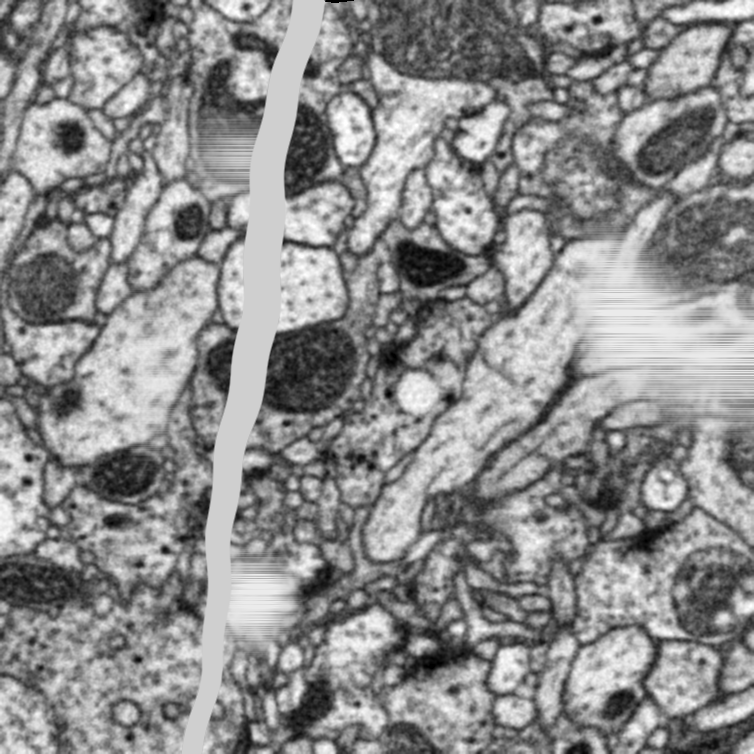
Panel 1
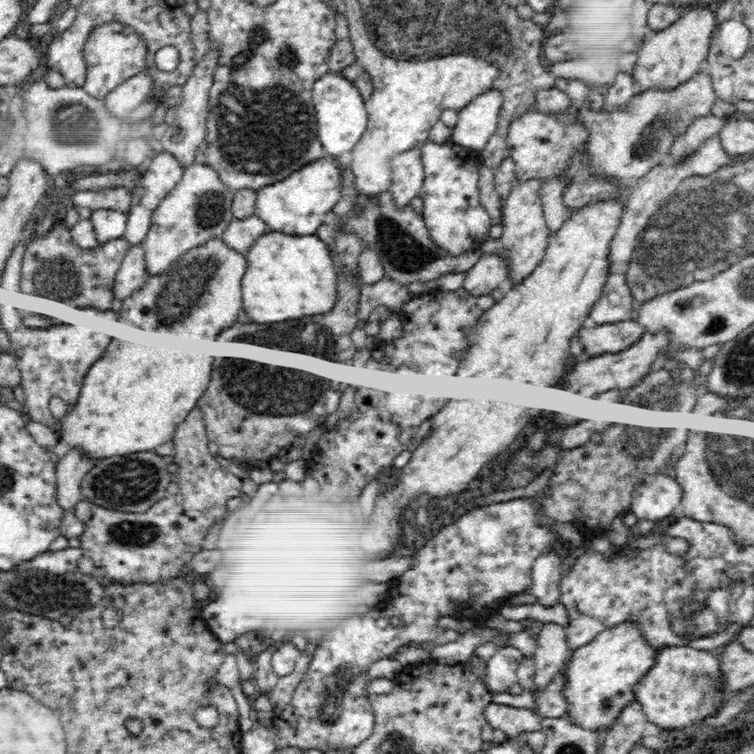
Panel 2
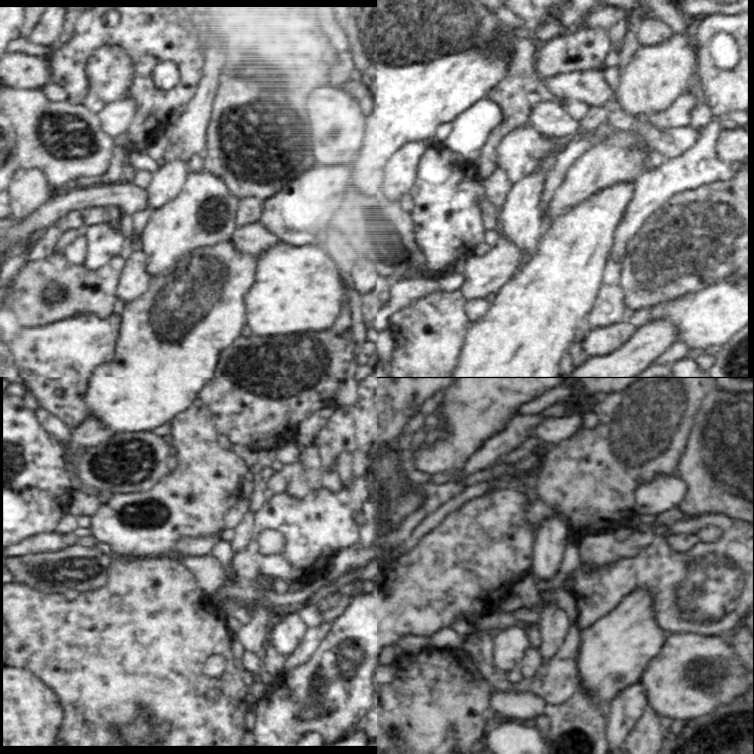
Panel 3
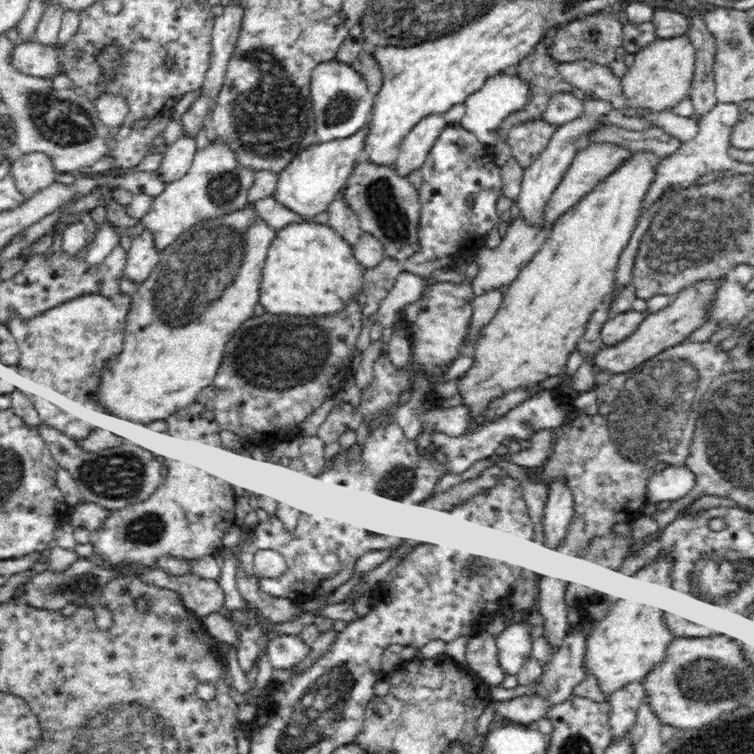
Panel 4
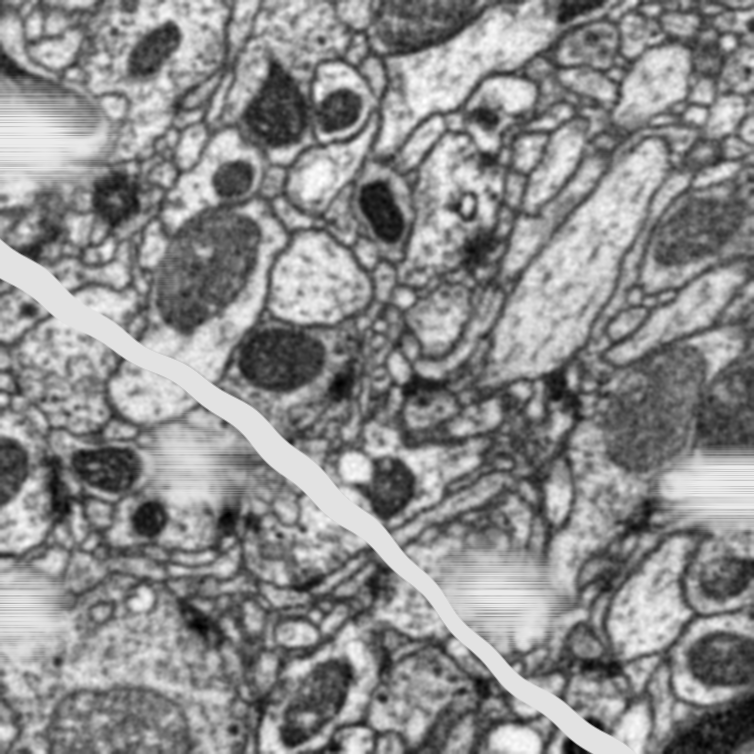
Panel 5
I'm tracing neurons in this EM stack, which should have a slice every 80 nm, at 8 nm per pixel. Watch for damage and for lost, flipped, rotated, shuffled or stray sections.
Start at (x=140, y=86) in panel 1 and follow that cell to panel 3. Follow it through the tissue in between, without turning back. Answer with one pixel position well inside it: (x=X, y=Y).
(x=117, y=117)

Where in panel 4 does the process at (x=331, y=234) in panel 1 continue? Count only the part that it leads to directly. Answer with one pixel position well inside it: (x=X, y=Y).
(x=309, y=185)

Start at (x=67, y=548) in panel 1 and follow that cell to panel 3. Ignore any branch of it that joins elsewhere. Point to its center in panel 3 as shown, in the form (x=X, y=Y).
(x=49, y=542)

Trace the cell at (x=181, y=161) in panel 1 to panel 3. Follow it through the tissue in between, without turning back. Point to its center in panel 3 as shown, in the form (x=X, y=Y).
(x=189, y=137)

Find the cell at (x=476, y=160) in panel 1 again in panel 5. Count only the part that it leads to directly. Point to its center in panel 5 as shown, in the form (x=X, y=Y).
(x=502, y=100)

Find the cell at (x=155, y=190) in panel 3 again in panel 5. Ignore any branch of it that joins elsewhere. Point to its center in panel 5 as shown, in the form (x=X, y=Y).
(x=192, y=141)

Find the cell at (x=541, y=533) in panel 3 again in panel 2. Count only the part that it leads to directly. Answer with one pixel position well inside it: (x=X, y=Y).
(x=547, y=572)

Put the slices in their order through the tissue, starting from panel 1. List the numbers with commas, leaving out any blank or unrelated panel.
1, 2, 3, 4, 5

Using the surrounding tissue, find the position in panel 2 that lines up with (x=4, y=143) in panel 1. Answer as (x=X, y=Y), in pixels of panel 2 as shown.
(x=13, y=134)

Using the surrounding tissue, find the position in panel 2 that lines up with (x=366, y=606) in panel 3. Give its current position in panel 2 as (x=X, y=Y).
(x=362, y=626)

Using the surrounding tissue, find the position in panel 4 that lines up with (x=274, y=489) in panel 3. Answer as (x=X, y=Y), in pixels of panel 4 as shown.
(x=266, y=512)

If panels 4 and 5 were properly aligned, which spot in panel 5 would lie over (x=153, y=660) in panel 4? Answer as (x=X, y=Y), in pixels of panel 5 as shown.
(x=150, y=655)

